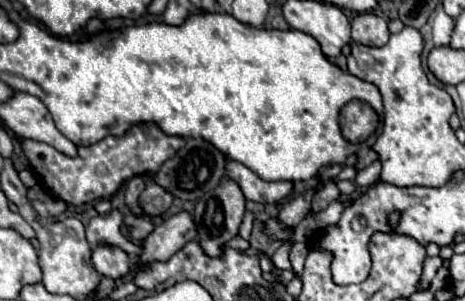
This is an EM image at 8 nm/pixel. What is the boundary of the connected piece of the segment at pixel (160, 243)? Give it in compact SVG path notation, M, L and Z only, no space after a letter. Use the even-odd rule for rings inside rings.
M180 211L170 219L162 221L144 239L144 251L140 255L140 263L150 263L154 259L168 261L176 251L180 251L194 237L196 237L196 225L192 221L192 215Z

